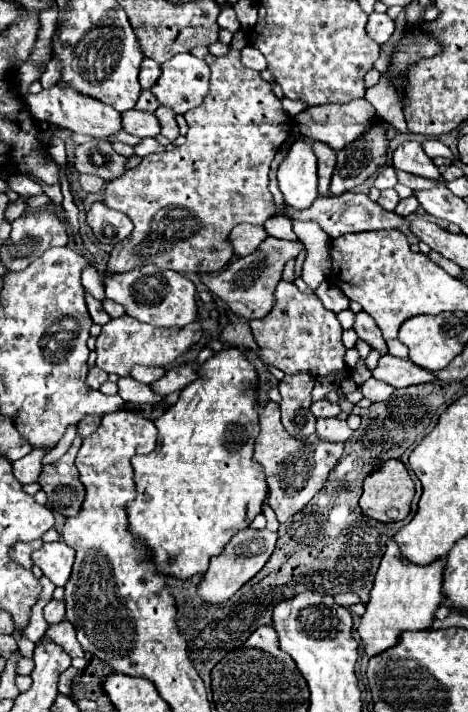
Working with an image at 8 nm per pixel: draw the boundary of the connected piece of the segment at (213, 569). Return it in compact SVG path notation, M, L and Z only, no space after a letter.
M243 528L223 550L223 554L215 556L209 564L209 570L203 576L203 582L197 590L197 594L201 598L205 598L207 602L215 604L215 602L225 602L229 600L245 582L249 582L263 566L265 562L271 558L273 548L275 548L275 540L277 540L277 532L271 532L267 528L263 530L255 530L255 528Z

